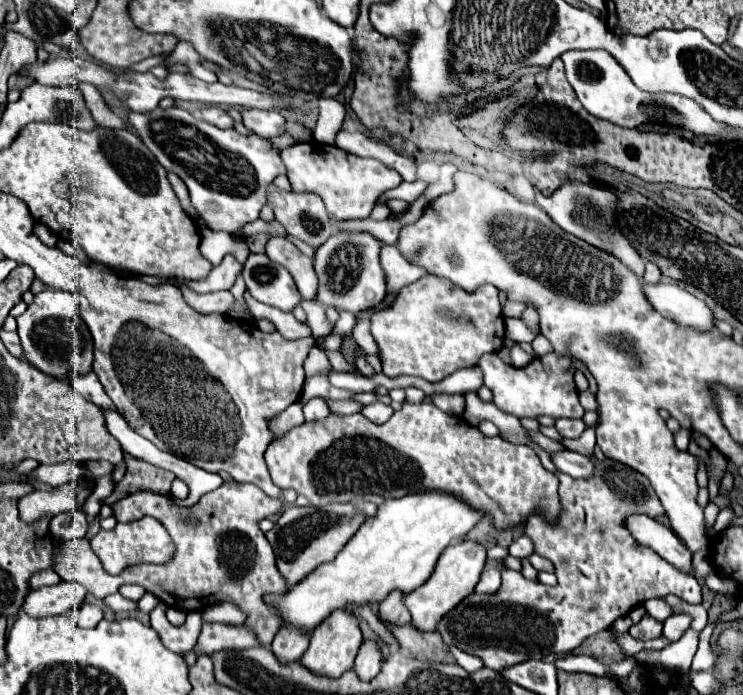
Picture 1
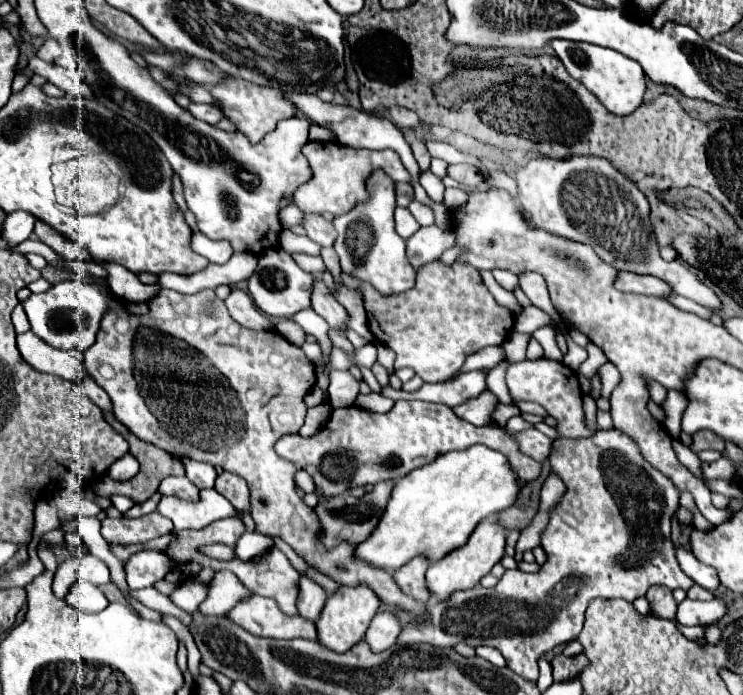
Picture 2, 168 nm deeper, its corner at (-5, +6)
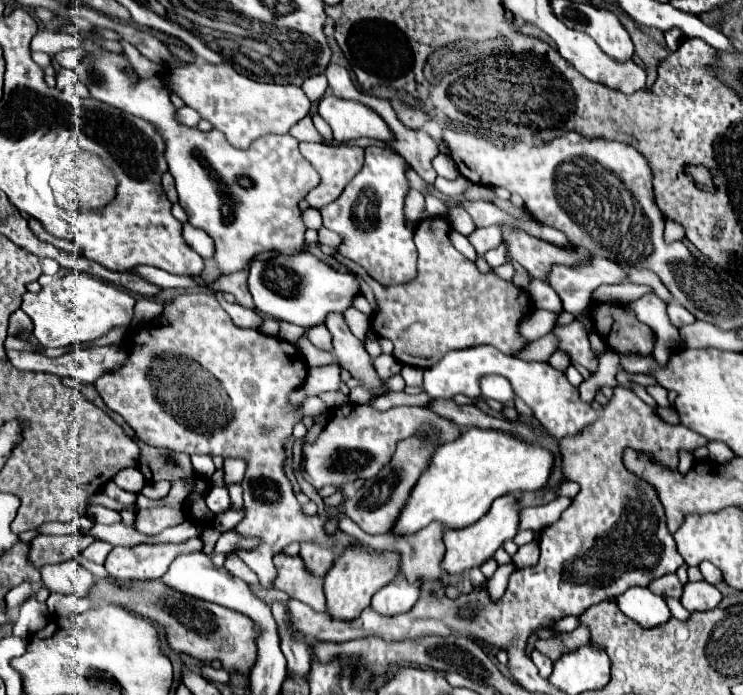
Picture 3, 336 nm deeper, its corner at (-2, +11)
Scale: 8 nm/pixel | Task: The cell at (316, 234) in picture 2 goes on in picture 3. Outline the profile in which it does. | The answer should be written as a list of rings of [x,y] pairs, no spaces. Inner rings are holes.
[[[321,228],[317,234],[319,234],[319,244],[327,244],[331,248],[337,248],[339,246],[339,236],[335,232],[331,232],[327,228]]]

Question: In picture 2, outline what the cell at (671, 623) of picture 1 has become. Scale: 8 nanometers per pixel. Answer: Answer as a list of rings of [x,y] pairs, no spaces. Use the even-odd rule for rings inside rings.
[[[714,597],[710,601],[692,601],[684,599],[678,605],[676,619],[680,625],[710,625],[718,623],[726,615],[726,603],[722,597]]]

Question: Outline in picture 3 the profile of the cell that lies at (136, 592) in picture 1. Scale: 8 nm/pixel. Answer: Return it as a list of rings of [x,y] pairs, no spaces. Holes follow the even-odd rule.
[[[189,538],[181,544],[115,546],[105,568],[117,580],[159,580],[177,556],[199,550],[203,550],[203,542],[199,538]]]

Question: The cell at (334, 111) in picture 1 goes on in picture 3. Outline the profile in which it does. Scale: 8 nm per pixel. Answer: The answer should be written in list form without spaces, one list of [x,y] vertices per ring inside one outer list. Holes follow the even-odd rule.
[[[313,76],[313,78],[307,78],[307,80],[303,82],[301,88],[303,88],[303,92],[307,94],[307,98],[309,98],[311,102],[321,100],[323,94],[325,94],[325,90],[327,90],[327,78],[325,78],[325,76]]]

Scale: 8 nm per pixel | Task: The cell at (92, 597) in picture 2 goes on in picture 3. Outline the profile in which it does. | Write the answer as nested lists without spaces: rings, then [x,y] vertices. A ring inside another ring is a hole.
[[[65,560],[61,564],[41,568],[43,584],[49,592],[73,594],[79,598],[89,598],[95,586],[95,576],[85,570],[77,560]]]

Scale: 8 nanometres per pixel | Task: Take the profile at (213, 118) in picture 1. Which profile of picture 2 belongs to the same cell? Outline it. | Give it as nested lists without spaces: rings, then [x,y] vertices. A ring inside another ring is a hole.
[[[190,103],[188,107],[190,115],[194,115],[200,121],[206,121],[210,125],[216,125],[224,115],[214,107],[214,105],[204,105],[204,103]]]

